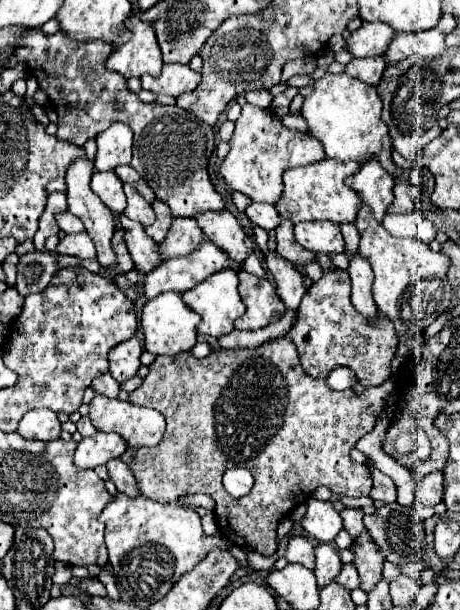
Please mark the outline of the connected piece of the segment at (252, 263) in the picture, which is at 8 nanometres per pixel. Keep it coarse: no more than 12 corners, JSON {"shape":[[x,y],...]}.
{"shape":[[251,254],[243,266],[247,272],[265,278],[259,258]]}

